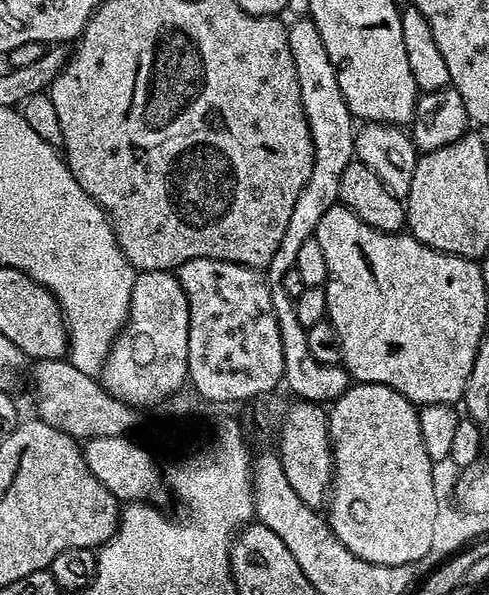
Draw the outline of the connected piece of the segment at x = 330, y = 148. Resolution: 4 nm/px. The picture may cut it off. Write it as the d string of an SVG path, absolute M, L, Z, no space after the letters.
M310 18L292 19L287 33L289 51L293 54L293 66L297 66L297 86L301 86L301 106L305 110L309 134L313 138L313 174L309 174L305 190L297 194L293 214L289 217L289 226L285 226L285 238L281 238L281 246L277 246L277 254L273 254L273 262L269 262L265 275L269 294L273 298L273 314L277 314L277 330L281 330L281 354L285 358L283 384L292 392L292 397L327 406L341 398L341 394L345 394L353 381L347 375L346 368L339 364L319 364L317 358L309 354L307 328L295 309L297 301L289 298L289 290L285 290L283 279L290 268L295 267L301 242L314 237L317 222L321 222L325 210L339 203L341 174L345 174L345 166L349 166L355 159L357 128L349 106L341 94L341 86L337 86L335 67L333 62L329 62L329 50L325 50L325 42L321 42L321 34L317 34L315 23Z

